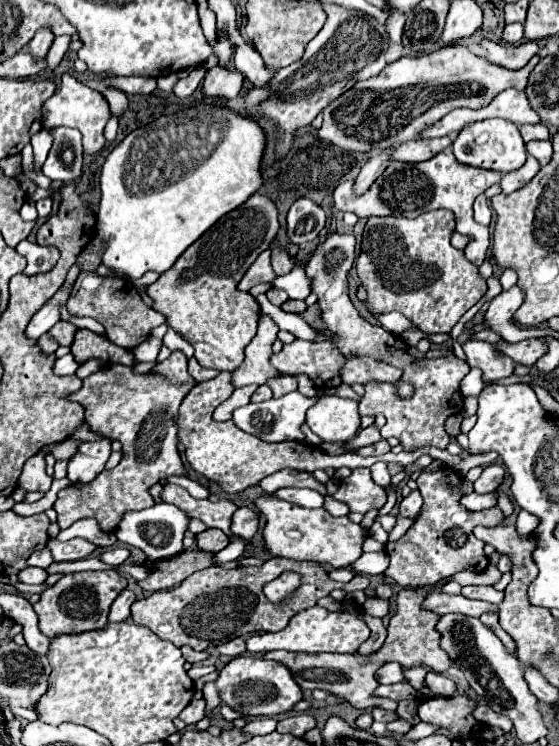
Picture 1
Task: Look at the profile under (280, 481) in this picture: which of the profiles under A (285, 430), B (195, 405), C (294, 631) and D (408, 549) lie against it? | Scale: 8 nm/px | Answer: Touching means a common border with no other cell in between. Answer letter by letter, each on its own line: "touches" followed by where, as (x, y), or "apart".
A: apart
B: touches (285, 468)
C: apart
D: apart

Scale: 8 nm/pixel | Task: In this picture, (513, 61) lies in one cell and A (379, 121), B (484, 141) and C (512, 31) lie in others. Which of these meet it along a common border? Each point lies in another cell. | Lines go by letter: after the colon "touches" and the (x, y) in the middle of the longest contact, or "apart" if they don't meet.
A: touches (510, 68)
B: apart
C: touches (512, 43)

